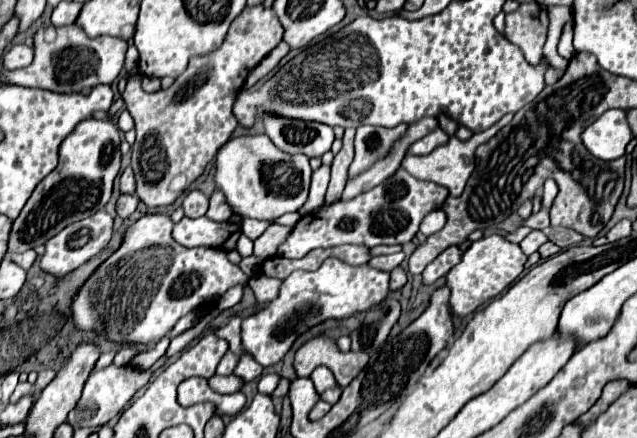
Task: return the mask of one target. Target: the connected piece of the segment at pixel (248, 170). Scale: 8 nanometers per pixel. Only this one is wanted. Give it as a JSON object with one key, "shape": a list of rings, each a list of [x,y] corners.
{"shape":[[[266,134],[232,136],[216,154],[216,188],[226,196],[232,212],[246,218],[272,222],[286,212],[298,210],[308,196],[310,186],[308,156],[286,154],[274,146]]]}

